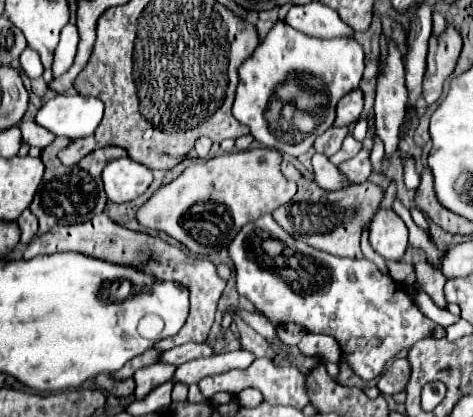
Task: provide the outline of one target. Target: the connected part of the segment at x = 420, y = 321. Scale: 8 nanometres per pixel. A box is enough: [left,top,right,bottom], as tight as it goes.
[228,214,444,382]

